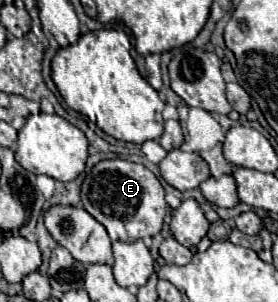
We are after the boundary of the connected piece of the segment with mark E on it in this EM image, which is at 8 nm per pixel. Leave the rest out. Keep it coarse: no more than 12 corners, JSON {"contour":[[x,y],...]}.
{"contour":[[102,160],[82,206],[112,240],[156,236],[164,188],[142,164]]}

